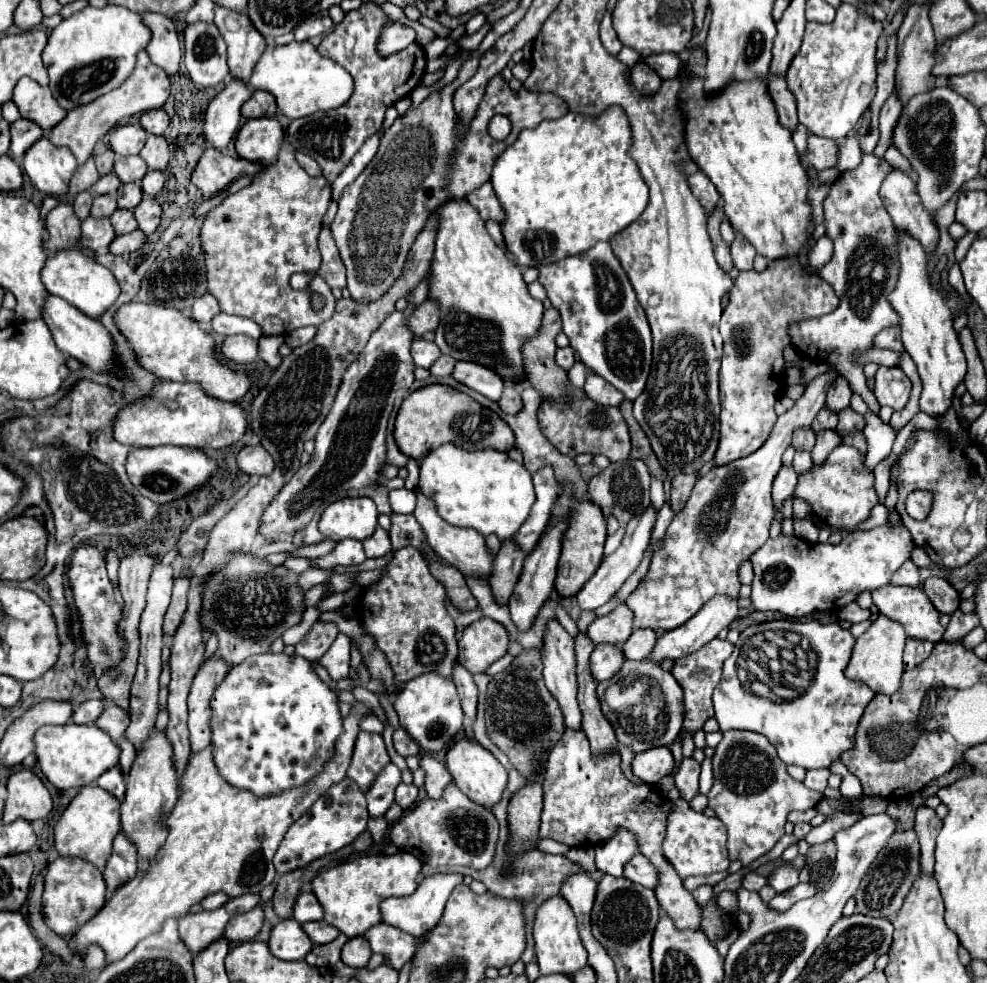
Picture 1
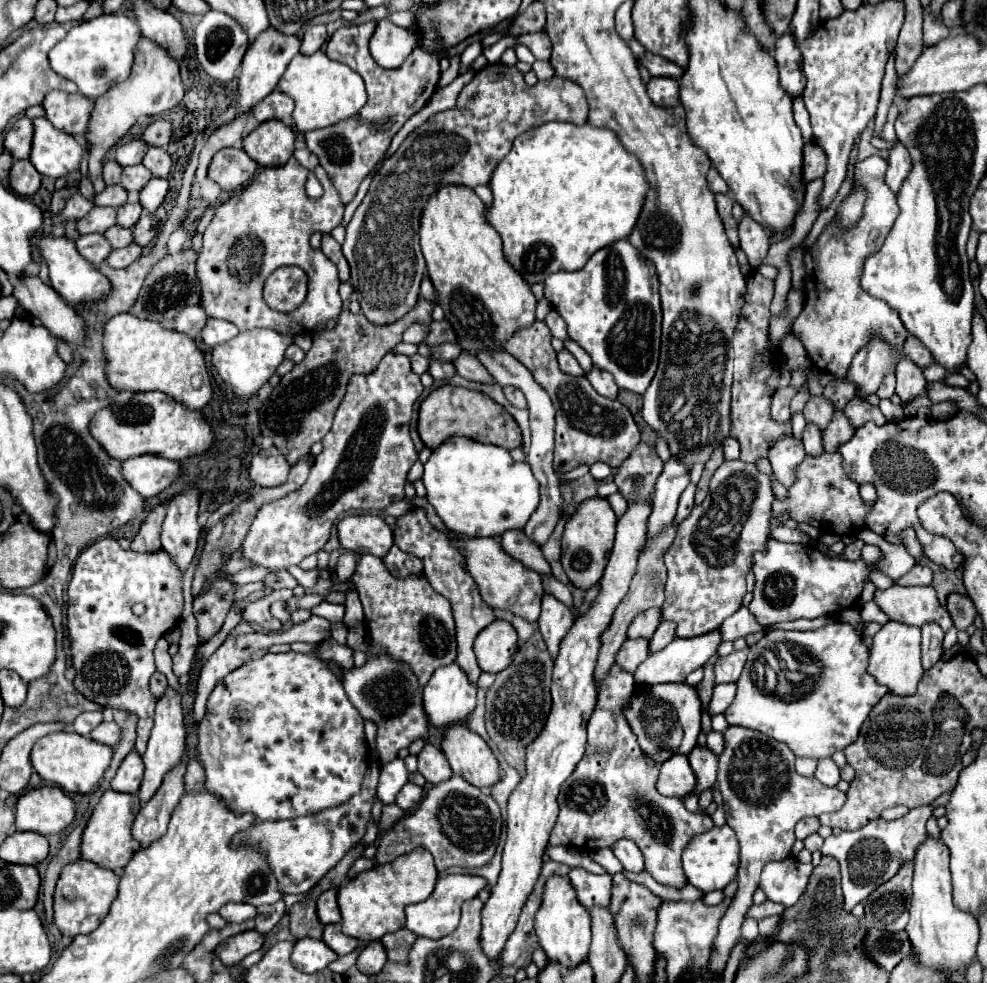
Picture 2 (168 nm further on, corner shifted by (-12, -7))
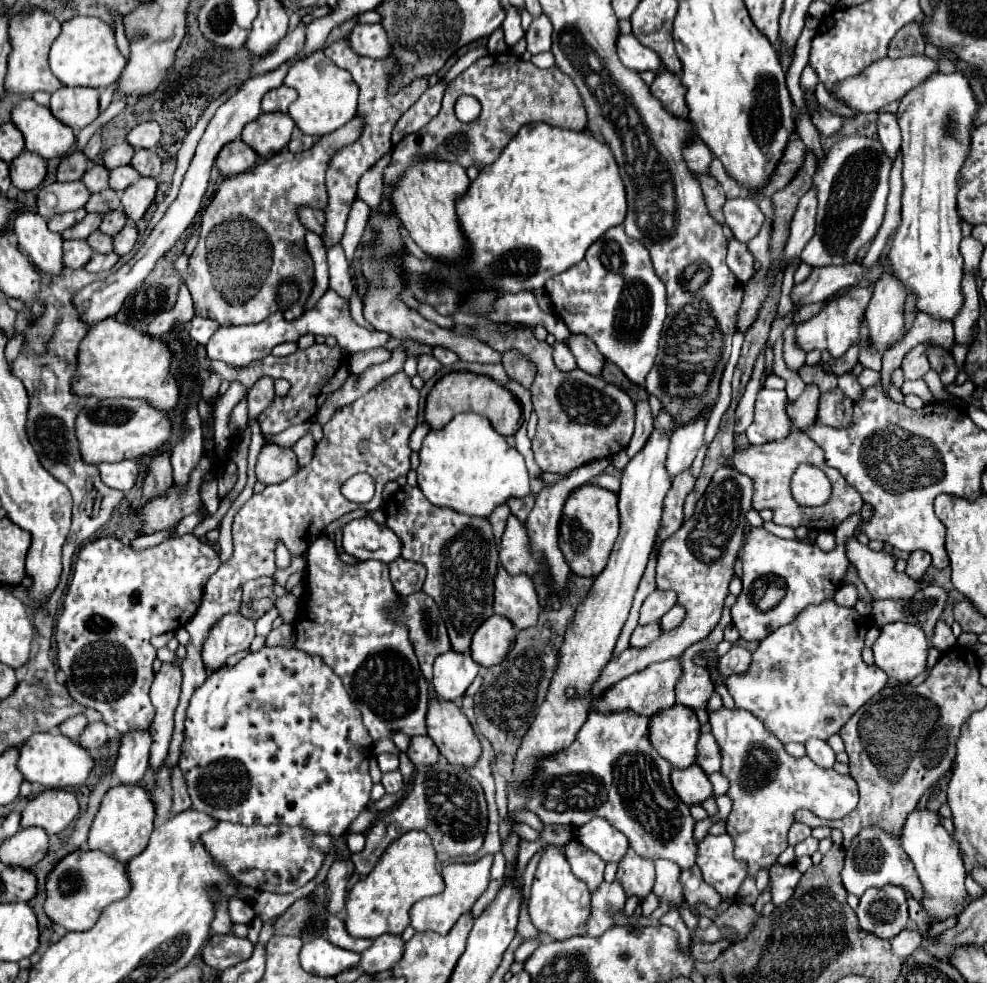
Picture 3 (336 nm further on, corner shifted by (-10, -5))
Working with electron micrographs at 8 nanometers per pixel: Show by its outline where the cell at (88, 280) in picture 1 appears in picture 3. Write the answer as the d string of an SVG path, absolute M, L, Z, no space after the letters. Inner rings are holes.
M22 212L14 220L20 250L46 274L62 276L62 234L48 230L46 220L34 212Z

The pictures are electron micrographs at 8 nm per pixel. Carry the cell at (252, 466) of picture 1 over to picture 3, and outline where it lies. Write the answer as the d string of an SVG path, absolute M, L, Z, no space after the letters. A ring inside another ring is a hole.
M266 444L258 454L256 478L262 484L280 484L296 474L296 470L296 454L290 448Z

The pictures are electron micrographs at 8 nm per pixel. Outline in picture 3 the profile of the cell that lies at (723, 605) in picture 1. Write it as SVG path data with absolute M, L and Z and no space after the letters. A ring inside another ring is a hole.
M670 658L670 660L658 662L658 664L650 664L646 670L634 672L628 678L614 684L602 698L598 698L592 704L592 710L596 708L596 710L602 710L602 712L616 712L616 710L630 708L636 714L642 714L642 716L650 718L658 710L668 708L668 706L672 706L676 702L674 688L676 688L680 678L682 678L682 662L680 662L680 658Z

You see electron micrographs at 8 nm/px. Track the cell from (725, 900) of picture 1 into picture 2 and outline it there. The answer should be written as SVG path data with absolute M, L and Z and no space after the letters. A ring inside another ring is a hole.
M766 900L766 902L760 904L760 906L754 904L754 906L748 910L748 916L756 918L756 920L762 920L762 918L768 918L768 916L778 916L778 914L782 914L782 910L784 910L782 904L776 904L776 902Z

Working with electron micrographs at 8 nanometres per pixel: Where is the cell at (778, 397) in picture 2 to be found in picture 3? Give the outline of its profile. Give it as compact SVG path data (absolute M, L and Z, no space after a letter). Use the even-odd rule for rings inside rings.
M762 388L756 398L754 422L746 436L752 444L766 444L786 438L792 432L792 420L786 414L786 392Z

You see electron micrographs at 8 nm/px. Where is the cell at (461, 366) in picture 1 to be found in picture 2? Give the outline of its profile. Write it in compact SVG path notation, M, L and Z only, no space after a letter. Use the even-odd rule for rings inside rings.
M460 352L460 356L456 360L452 360L456 372L460 376L464 376L466 380L476 380L476 382L488 382L492 384L492 376L488 376L488 372L484 372L484 366L468 352Z

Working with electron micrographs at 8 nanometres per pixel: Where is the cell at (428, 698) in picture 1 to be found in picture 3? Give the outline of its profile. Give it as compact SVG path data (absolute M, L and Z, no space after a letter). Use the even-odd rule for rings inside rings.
M448 650L446 654L438 656L434 662L434 692L440 700L454 702L462 698L476 678L480 666L470 658L470 654L458 654Z

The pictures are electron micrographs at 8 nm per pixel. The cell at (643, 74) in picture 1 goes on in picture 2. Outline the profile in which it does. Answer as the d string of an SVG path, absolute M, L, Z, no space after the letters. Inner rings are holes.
M652 78L648 82L648 96L656 106L676 106L680 104L678 80L672 78Z

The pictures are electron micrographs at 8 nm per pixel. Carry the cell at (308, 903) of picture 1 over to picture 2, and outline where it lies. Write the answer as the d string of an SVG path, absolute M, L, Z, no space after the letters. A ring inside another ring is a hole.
M330 888L318 898L318 916L320 916L322 924L334 924L334 922L342 920L338 902L336 902L336 894L338 894L338 890Z

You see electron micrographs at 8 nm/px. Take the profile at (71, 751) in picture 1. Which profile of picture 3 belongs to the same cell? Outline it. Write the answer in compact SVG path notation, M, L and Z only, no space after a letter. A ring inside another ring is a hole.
M34 734L20 746L20 758L18 758L18 770L24 774L28 782L38 782L44 788L64 788L64 786L82 786L86 778L90 776L94 768L94 758L88 750L82 750L78 742L54 734Z

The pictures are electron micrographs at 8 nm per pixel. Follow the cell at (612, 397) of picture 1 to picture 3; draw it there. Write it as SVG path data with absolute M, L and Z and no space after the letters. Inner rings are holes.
M572 334L570 342L568 342L568 348L570 348L572 354L576 356L578 368L582 368L584 372L590 372L590 374L594 374L594 376L602 376L604 358L602 358L602 354L598 352L598 348L594 346L594 342L590 342L590 340L584 338L584 336Z

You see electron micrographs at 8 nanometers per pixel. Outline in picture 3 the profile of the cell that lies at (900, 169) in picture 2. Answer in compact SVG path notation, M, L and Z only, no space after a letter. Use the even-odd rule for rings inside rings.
M882 114L878 118L878 136L880 136L882 148L886 150L886 156L890 158L890 162L894 162L898 152L900 152L902 134L900 134L898 122L896 122L896 118L892 114Z

